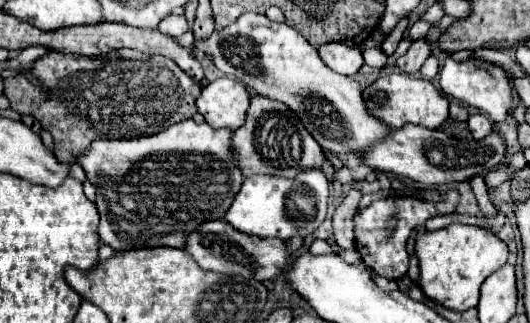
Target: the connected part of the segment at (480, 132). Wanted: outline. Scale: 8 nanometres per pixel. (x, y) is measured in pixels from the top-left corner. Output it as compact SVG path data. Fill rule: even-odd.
M481 113L471 115L467 123L469 123L469 129L471 129L471 133L473 133L475 139L483 139L483 137L487 137L493 131L491 121L485 115L481 115Z

